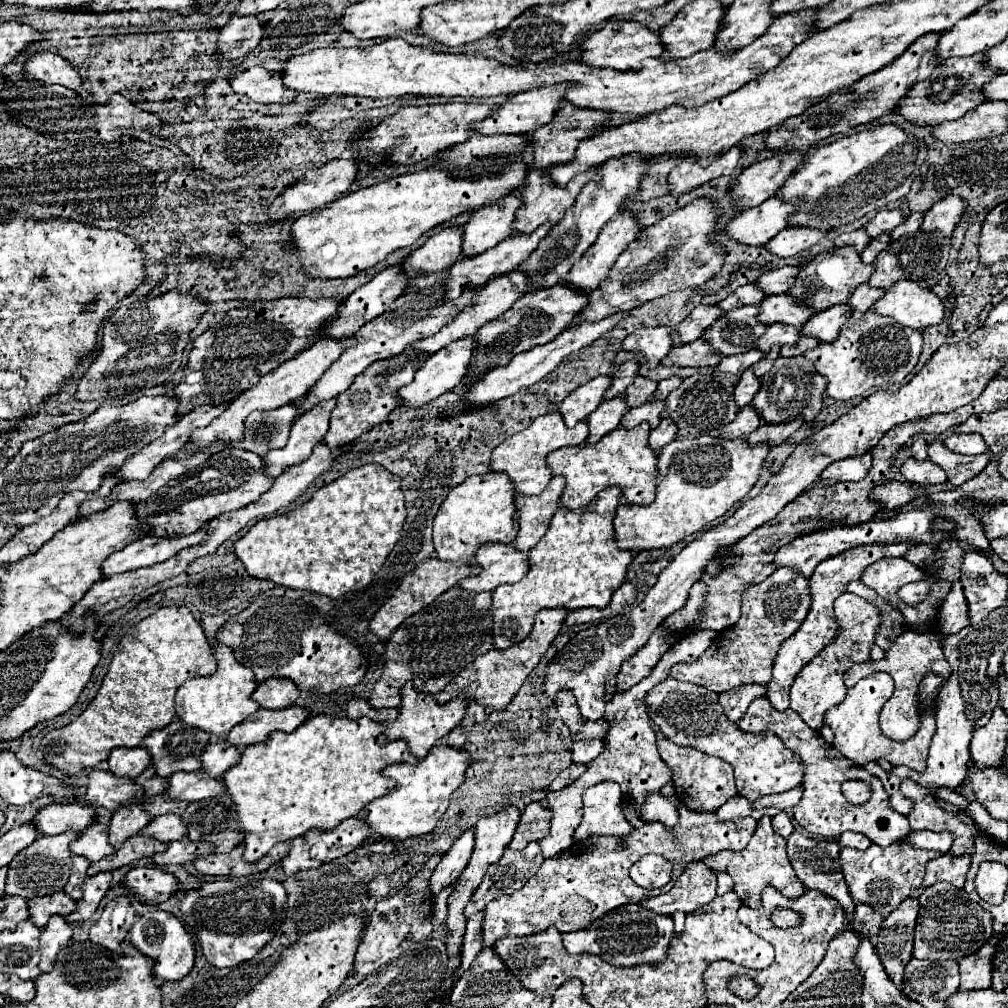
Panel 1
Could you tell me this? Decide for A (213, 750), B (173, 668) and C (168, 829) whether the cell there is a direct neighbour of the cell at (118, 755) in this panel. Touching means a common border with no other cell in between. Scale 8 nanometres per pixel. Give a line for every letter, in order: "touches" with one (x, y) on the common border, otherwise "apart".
A: apart
B: touches (122, 746)
C: apart

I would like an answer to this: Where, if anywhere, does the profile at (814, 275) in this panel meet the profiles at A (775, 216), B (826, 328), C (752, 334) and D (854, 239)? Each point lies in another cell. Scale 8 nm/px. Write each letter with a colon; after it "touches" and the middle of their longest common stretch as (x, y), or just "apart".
A: apart
B: touches (830, 306)
C: apart
D: touches (849, 246)

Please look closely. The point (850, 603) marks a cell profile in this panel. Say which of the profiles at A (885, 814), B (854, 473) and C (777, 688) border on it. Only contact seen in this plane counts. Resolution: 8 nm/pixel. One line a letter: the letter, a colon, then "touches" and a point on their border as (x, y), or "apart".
A: touches (803, 719)
B: apart
C: touches (822, 650)

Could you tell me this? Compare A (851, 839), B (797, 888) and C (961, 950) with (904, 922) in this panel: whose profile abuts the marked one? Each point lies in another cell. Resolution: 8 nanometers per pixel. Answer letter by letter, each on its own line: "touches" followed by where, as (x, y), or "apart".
A: apart
B: apart
C: touches (915, 925)

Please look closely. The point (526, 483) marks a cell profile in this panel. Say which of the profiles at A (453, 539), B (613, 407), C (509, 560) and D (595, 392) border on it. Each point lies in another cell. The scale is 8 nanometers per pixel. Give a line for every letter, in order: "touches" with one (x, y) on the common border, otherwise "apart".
A: touches (507, 476)
B: touches (588, 431)
C: apart
D: touches (566, 424)

